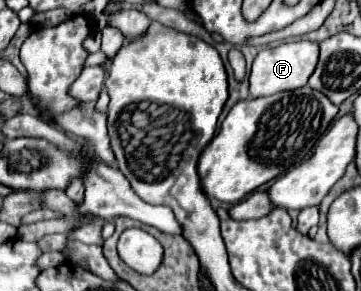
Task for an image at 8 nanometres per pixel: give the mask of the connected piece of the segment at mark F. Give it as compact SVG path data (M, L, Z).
M298 40L298 42L286 42L276 48L264 48L256 54L250 76L248 76L248 92L252 98L258 96L272 96L274 92L284 92L284 90L294 90L300 88L308 82L308 76L314 72L314 66L318 62L318 44L308 42L308 40Z

